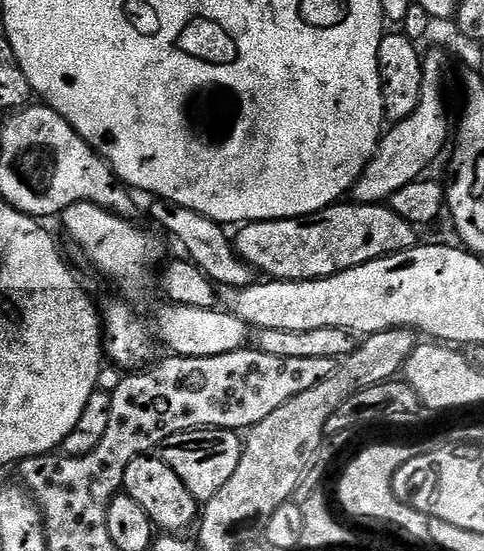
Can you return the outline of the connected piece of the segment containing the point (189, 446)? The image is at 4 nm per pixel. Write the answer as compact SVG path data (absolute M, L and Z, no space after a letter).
M198 428L185 430L183 433L164 439L156 449L157 456L162 458L176 475L180 475L180 483L192 491L199 503L205 503L232 479L236 472L236 463L240 463L240 455L244 441L233 429Z

